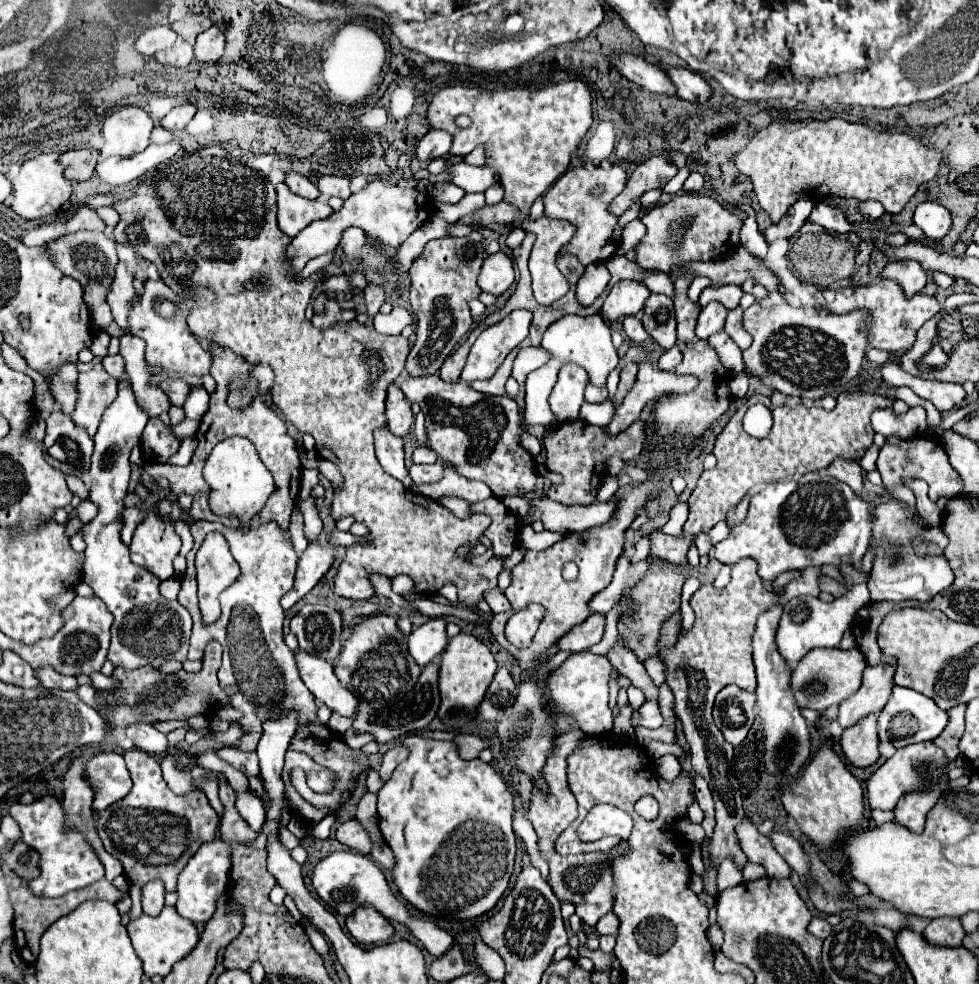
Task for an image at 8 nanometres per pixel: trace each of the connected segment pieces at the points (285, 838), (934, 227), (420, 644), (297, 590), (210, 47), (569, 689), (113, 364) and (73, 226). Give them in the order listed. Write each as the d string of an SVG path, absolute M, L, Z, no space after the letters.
M287 827L280 828L279 835L283 846L289 851L300 845L300 840Z
M923 202L915 210L913 220L929 240L941 240L951 228L951 214L939 202Z
M433 618L413 630L407 638L409 652L419 666L427 666L435 656L439 656L447 646L447 622L443 618Z
M333 530L331 538L327 542L321 542L321 540L311 542L299 560L295 588L281 598L281 606L285 610L289 610L327 574L327 570L333 562L333 552L337 546L345 546L345 544L346 546L353 544L365 546L369 542L371 542L369 534L367 536L353 536L351 532L339 532L339 530Z
M211 26L209 30L197 36L195 58L199 62L217 62L223 56L223 48L225 48L223 32L217 26Z
M587 650L569 654L569 658L557 670L553 670L545 680L553 708L565 716L575 718L585 736L607 734L611 728L611 710L607 708L611 674L613 666L605 656L591 654Z
M120 354L114 356L106 356L102 360L102 365L104 369L110 374L112 377L118 378L125 374L125 368L122 368L122 364L120 364Z
M79 206L77 214L67 222L67 232L79 232L79 230L103 232L105 226L107 226L107 224L99 218L97 210L93 210L93 208L89 208L89 206Z

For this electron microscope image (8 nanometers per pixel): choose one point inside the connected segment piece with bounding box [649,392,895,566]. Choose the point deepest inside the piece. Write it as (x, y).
(802, 439)

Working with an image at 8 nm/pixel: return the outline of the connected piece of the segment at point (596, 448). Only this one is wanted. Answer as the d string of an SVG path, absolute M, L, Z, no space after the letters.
M637 420L633 422L627 430L619 432L619 436L607 436L601 428L591 426L585 422L567 422L567 424L559 424L557 428L553 428L553 432L549 436L545 436L545 448L547 448L547 470L561 474L563 482L561 486L552 486L547 496L552 500L561 504L591 504L596 500L597 488L601 482L595 482L597 478L605 476L605 458L609 456L619 456L621 460L629 462L635 460L641 450L643 450L643 442L645 442L645 430L643 430L643 422Z

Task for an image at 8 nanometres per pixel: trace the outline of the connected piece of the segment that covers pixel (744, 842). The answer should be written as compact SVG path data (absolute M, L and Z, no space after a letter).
M745 818L741 824L735 826L735 834L737 834L739 846L743 848L747 860L763 864L767 868L769 878L787 878L789 876L789 872L791 872L789 864L779 856L779 852L775 852L775 848L767 840L767 836L763 836L749 818Z

